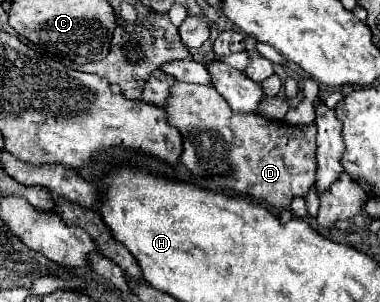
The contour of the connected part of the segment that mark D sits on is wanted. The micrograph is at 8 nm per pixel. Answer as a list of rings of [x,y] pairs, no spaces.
[[[179,81],[171,87],[171,97],[167,97],[163,109],[167,113],[167,121],[173,127],[177,127],[179,133],[181,133],[181,137],[183,137],[181,163],[185,163],[187,169],[193,175],[199,175],[205,181],[205,185],[209,189],[213,189],[213,191],[219,191],[221,189],[221,191],[225,191],[229,195],[249,195],[249,197],[253,197],[257,201],[263,201],[263,203],[271,205],[273,209],[289,209],[291,199],[297,197],[297,195],[305,197],[307,191],[311,189],[311,185],[315,183],[315,125],[313,123],[311,125],[305,125],[305,127],[293,127],[293,125],[287,125],[287,123],[281,123],[281,121],[267,121],[259,113],[233,113],[231,107],[227,105],[225,97],[219,95],[213,85],[191,85],[191,83],[179,83]]]

